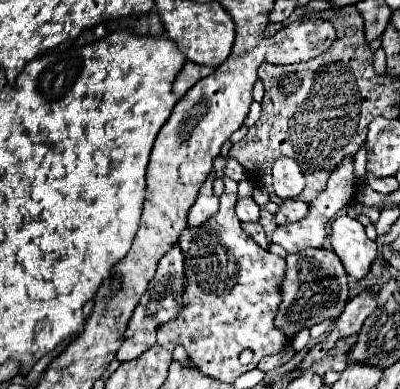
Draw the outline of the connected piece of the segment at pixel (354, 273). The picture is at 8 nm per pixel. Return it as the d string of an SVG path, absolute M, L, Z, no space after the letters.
M338 216L332 222L328 236L332 250L342 260L346 272L356 280L364 278L376 258L376 242L368 240L364 226L350 216Z

